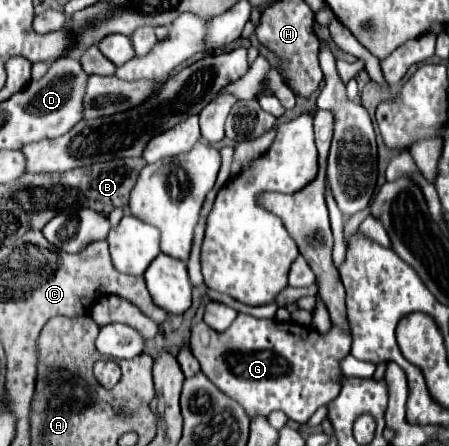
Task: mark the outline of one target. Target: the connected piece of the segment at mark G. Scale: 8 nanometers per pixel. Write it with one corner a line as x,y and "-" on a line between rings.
238,314
234,326
230,326
226,332
216,332
204,322
198,322
192,328
190,350
200,362
202,372
208,376
208,380
228,398
236,400
246,410
250,420
256,416
268,416
274,410
282,410
290,420
306,424
320,406
326,406
338,396
342,388
340,362
350,354
350,338
342,334
342,330
334,330
334,326
326,336
320,336
314,328
300,326
292,320
278,322
276,318
268,320

